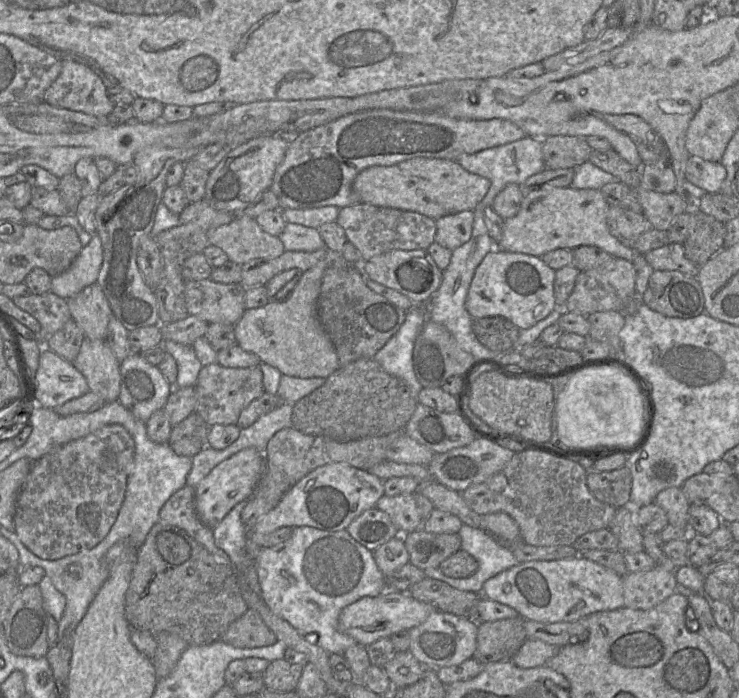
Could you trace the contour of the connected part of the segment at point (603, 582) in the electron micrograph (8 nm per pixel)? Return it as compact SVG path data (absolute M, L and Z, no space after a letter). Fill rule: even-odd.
M577 555L518 563L488 579L481 597L512 607L525 620L573 622L596 612L625 607L622 580L612 569Z

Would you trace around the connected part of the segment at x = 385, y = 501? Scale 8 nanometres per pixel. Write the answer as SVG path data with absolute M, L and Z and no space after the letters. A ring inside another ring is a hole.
M413 494L386 496L383 495L376 508L385 512L401 534L421 528L422 518L418 513Z

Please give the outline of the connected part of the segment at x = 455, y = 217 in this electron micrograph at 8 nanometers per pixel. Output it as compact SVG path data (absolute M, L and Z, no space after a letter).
M465 210L435 220L435 242L450 250L463 245L471 237L474 218L474 211Z

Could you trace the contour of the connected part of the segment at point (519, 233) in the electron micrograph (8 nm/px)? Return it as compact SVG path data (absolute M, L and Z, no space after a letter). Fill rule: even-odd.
M568 186L525 193L518 213L504 220L502 237L495 248L542 257L555 249L596 246L614 258L633 262L640 254L610 232L606 222L609 207L600 189Z

